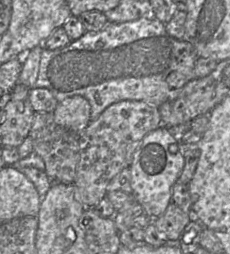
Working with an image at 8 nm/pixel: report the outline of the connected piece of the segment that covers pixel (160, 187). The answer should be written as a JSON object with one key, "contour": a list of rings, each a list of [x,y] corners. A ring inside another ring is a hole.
{"contour":[[[160,125],[141,140],[133,154],[129,166],[132,195],[153,218],[158,218],[165,212],[171,202],[173,186],[183,170],[185,160],[178,149],[178,135]]]}

